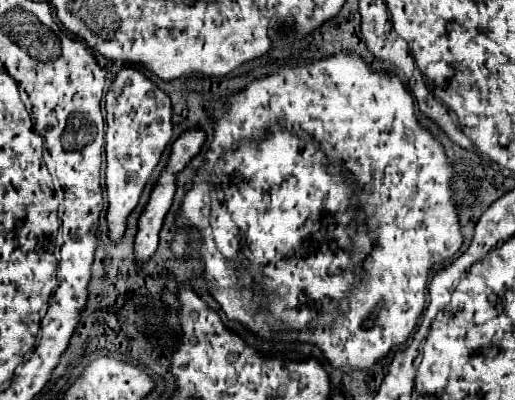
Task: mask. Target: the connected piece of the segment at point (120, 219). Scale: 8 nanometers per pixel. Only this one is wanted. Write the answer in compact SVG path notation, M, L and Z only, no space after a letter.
M127 67L117 73L109 93L105 97L105 111L107 111L107 133L105 133L105 149L107 149L107 225L109 225L109 239L111 243L119 243L125 233L127 217L135 209L141 191L157 167L163 149L171 141L171 101L169 97L151 83L141 71Z

